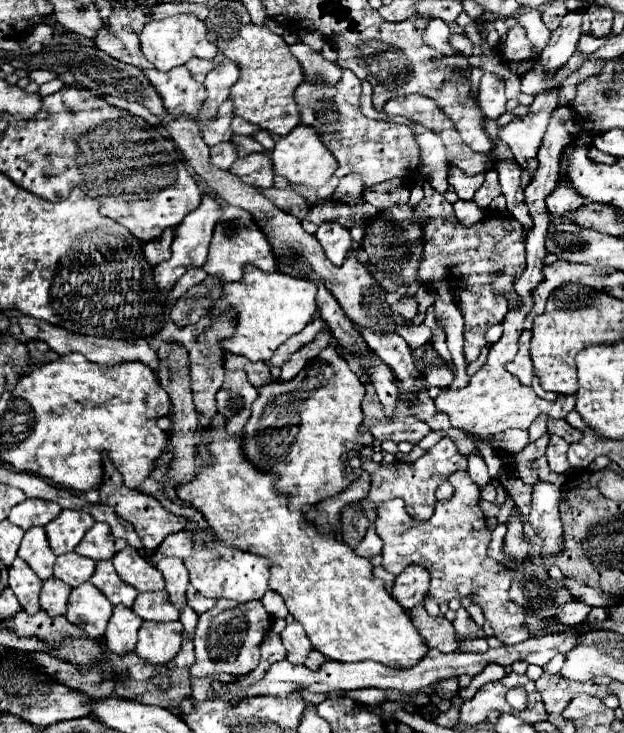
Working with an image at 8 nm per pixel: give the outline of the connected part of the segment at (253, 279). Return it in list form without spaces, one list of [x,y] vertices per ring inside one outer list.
[[[252,264],[244,266],[244,276],[240,282],[222,284],[224,294],[210,304],[208,316],[218,318],[228,310],[234,310],[236,330],[230,338],[222,340],[222,348],[232,354],[246,356],[252,362],[270,360],[280,344],[290,336],[298,334],[316,312],[316,284],[310,280],[292,278],[280,272],[262,272]]]

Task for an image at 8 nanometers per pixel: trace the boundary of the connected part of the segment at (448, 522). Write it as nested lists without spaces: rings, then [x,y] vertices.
[[[466,470],[452,474],[448,482],[454,488],[454,496],[450,500],[436,502],[434,516],[426,522],[416,522],[414,518],[410,518],[400,498],[388,500],[378,506],[376,532],[384,542],[382,566],[396,576],[410,564],[424,566],[432,578],[427,597],[433,598],[436,604],[450,602],[454,598],[472,598],[472,602],[482,608],[496,640],[500,640],[502,644],[522,642],[530,634],[522,628],[522,622],[526,618],[524,610],[516,606],[508,596],[512,572],[486,554],[492,532],[488,530],[486,518],[480,510],[480,486],[470,480]]]

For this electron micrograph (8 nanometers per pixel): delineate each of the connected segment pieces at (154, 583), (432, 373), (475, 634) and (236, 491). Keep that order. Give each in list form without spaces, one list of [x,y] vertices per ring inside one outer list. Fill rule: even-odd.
[[[126,546],[112,558],[112,564],[118,576],[134,586],[138,592],[156,592],[164,590],[164,578],[160,572],[132,546]]]
[[[434,348],[428,350],[428,362],[432,362],[432,368],[424,370],[424,378],[428,382],[428,386],[438,386],[438,388],[448,388],[450,382],[454,380],[454,374],[450,370],[450,366],[438,356],[438,352]]]
[[[464,608],[456,610],[456,620],[454,620],[454,630],[456,634],[462,636],[462,640],[472,640],[472,638],[486,638],[482,628],[468,616]]]
[[[216,414],[212,426],[208,430],[212,442],[208,450],[214,456],[214,464],[202,466],[200,474],[190,484],[178,488],[180,500],[194,506],[204,514],[214,534],[228,546],[238,548],[242,552],[250,552],[256,556],[264,556],[270,560],[270,588],[280,594],[286,602],[288,612],[300,622],[312,640],[314,648],[322,652],[328,660],[338,662],[362,662],[362,660],[378,660],[388,668],[406,670],[416,666],[426,654],[428,646],[424,638],[418,634],[410,616],[396,600],[384,590],[384,582],[372,574],[370,560],[364,560],[354,554],[354,550],[338,542],[336,536],[320,536],[316,528],[304,522],[302,512],[290,512],[284,496],[274,492],[276,476],[264,474],[244,460],[244,452],[240,448],[240,438],[232,438],[226,432],[226,422],[222,414]]]

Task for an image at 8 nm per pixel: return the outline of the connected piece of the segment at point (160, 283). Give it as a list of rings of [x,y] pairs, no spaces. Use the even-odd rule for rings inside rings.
[[[204,196],[202,204],[194,212],[190,212],[184,218],[184,222],[176,228],[176,238],[174,238],[174,244],[172,244],[172,258],[154,266],[154,280],[156,280],[156,286],[160,288],[160,292],[170,292],[172,286],[176,284],[176,280],[188,268],[192,268],[192,266],[200,268],[206,262],[210,238],[212,238],[212,232],[214,232],[214,226],[216,226],[218,218],[220,218],[220,204],[218,204],[218,200],[214,196]]]

